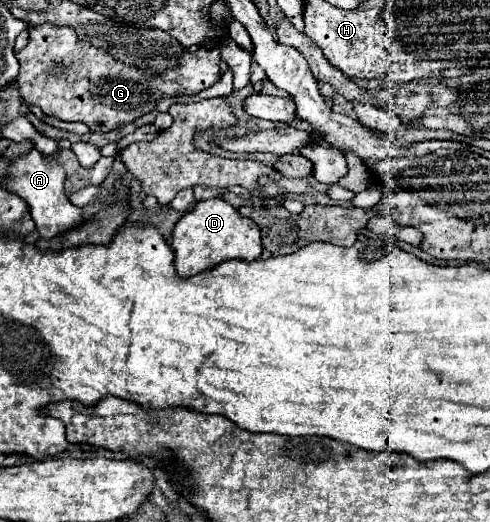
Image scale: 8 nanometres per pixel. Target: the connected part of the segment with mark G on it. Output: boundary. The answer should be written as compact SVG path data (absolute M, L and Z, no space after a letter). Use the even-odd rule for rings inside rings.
M42 24L30 30L28 46L16 54L20 62L18 88L24 102L40 106L46 116L68 122L84 122L92 132L108 132L154 110L158 94L196 94L216 84L222 76L220 46L217 43L215 40L202 44L196 54L184 52L178 68L152 74L114 60L102 48L94 48L92 44L80 40L72 28ZM54 64L62 64L66 72L62 76L54 76L50 72Z

